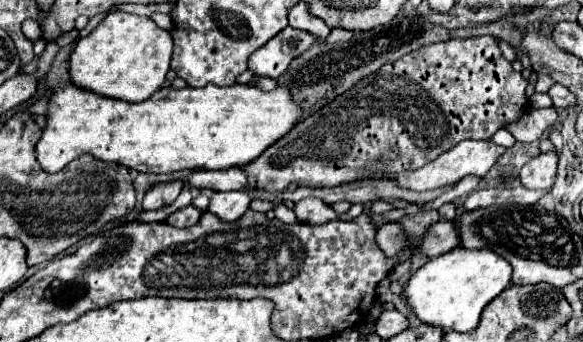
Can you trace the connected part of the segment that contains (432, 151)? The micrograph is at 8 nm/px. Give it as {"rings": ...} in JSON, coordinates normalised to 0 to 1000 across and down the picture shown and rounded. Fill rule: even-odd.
{"rings":[[[846,105],[798,117],[777,111],[736,129],[708,158],[698,158],[695,170],[684,170],[681,181],[654,193],[654,205],[623,228],[578,292],[527,339],[489,404],[482,404],[482,415],[461,427],[448,462],[427,474],[417,503],[437,520],[441,556],[485,561],[499,532],[527,550],[571,550],[578,538],[619,526],[623,515],[657,520],[674,497],[715,497],[791,409],[835,409],[863,363],[883,357],[901,327],[907,298],[901,257],[904,234],[894,211],[877,199],[877,181],[863,170],[856,123]]]}

